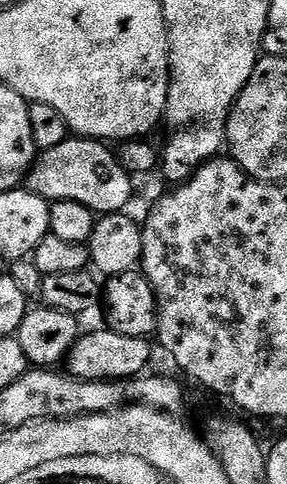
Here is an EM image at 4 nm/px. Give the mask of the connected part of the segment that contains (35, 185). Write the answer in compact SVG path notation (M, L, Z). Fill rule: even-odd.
M71 138L41 153L28 173L28 188L48 201L80 202L95 214L118 214L130 200L134 188L130 173L120 166L117 155L101 140Z

